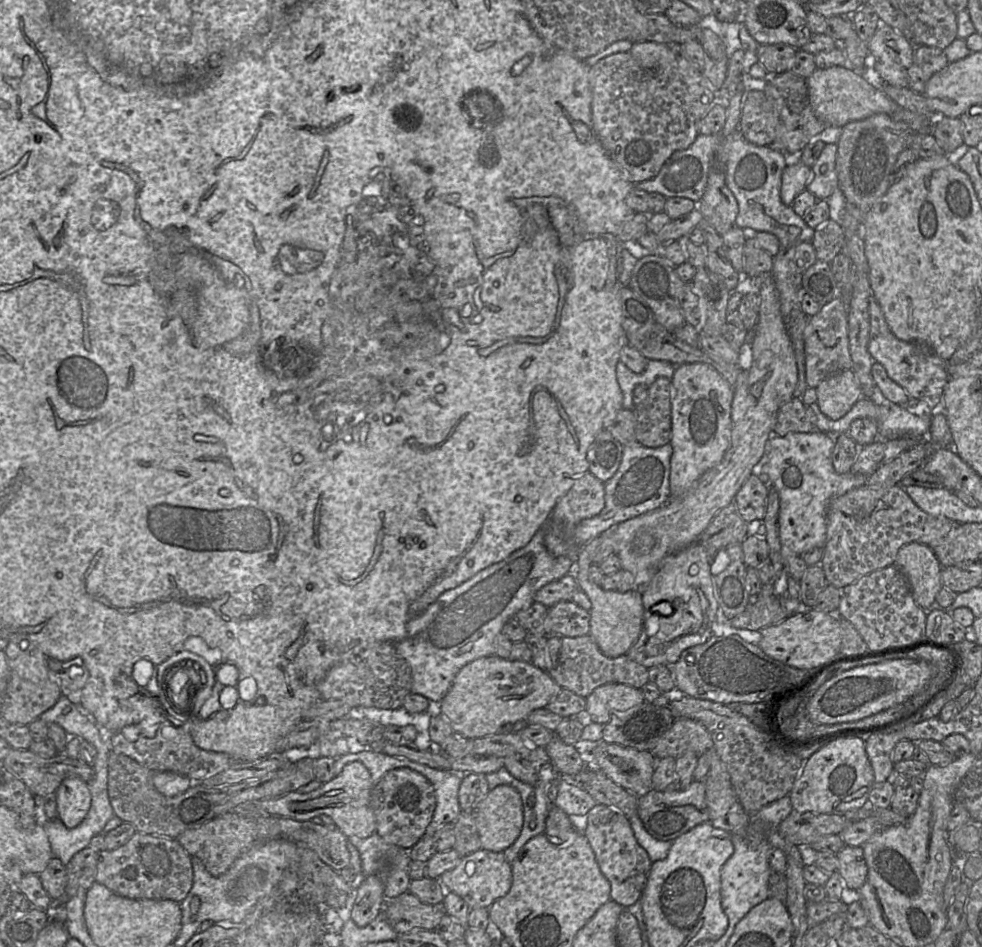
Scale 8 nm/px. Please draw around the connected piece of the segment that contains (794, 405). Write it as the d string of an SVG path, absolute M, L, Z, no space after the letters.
M793 397L778 411L773 434L783 437L788 433L812 433L818 431L806 413L800 398Z

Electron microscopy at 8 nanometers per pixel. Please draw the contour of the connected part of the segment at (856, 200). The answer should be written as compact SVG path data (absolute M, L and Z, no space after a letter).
M884 113L852 121L842 127L836 156L838 188L843 192L846 202L861 212L862 222L865 214L894 181L892 168L898 155L907 147L911 133L916 132L907 124Z

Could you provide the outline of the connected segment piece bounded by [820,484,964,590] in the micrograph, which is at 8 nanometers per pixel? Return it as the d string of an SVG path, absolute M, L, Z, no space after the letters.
M900 484L886 488L860 486L830 502L827 511L826 542L820 566L827 583L842 590L865 575L895 565L898 551L904 545L917 542L934 548L944 541L951 529L960 524L964 523L927 514L912 501Z

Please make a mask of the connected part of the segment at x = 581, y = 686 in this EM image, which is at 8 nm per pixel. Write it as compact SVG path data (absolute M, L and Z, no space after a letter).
M589 634L580 637L548 636L547 672L561 688L568 689L584 698L597 687L607 683L623 683L641 689L649 682L648 668L633 661L627 654L616 658L605 656Z

